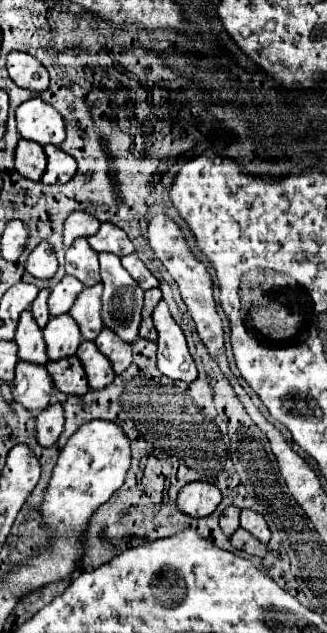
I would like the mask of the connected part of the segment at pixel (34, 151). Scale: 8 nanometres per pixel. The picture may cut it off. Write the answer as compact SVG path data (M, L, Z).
M20 139L16 147L16 169L20 175L40 181L44 169L46 169L46 153L44 147L38 143L32 143L28 139Z

